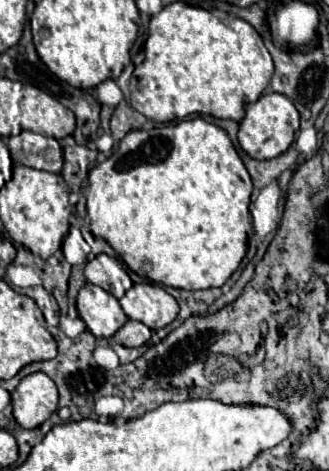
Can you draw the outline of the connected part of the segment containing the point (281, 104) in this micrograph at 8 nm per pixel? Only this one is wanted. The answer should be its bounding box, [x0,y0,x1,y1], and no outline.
[239,93,299,159]

